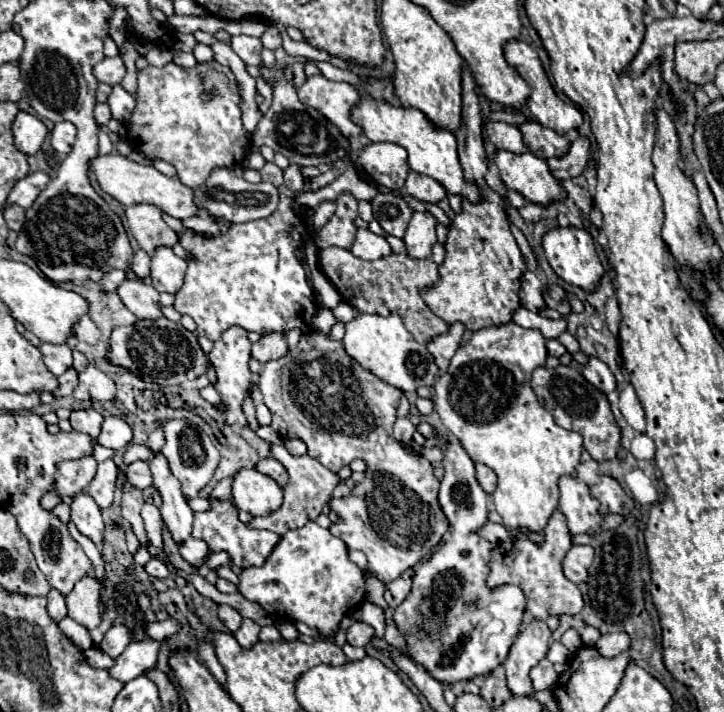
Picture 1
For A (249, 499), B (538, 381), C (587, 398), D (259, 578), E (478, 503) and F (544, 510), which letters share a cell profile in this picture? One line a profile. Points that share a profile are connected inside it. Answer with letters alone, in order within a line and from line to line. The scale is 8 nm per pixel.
A
B C
D
E
F

